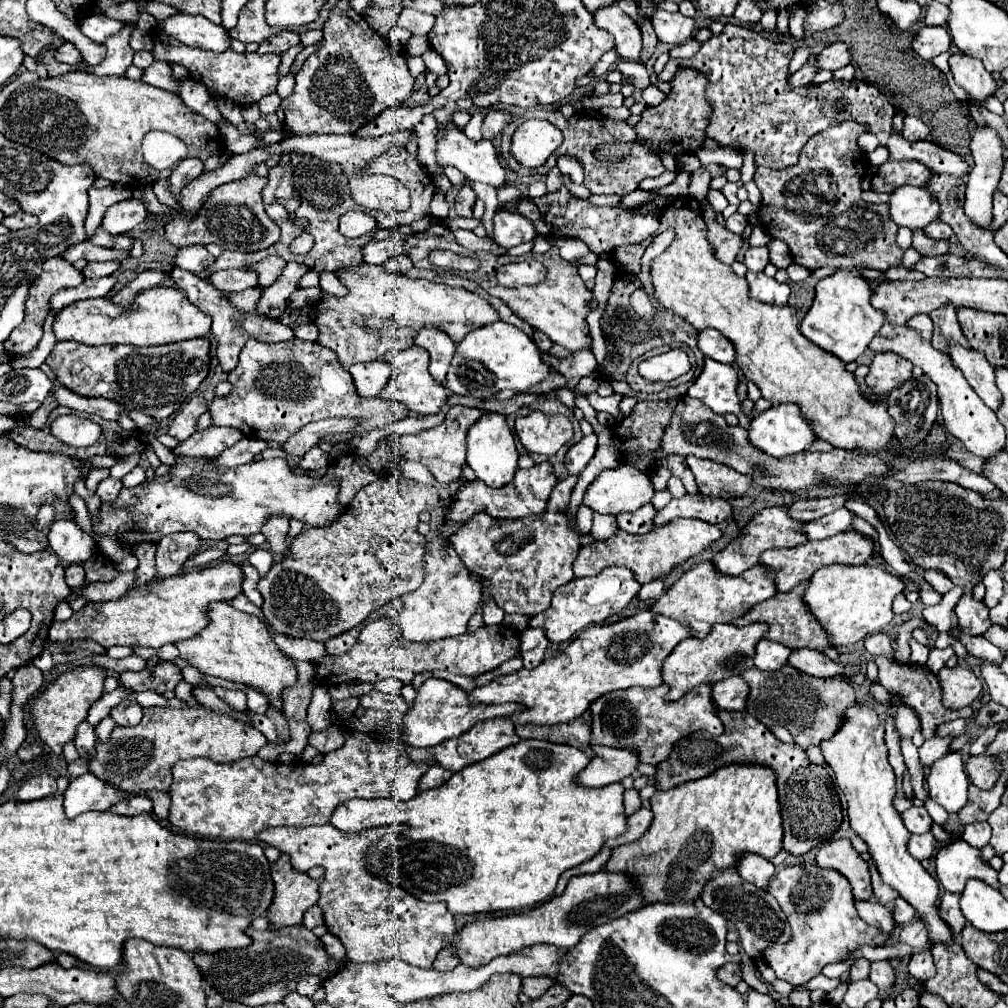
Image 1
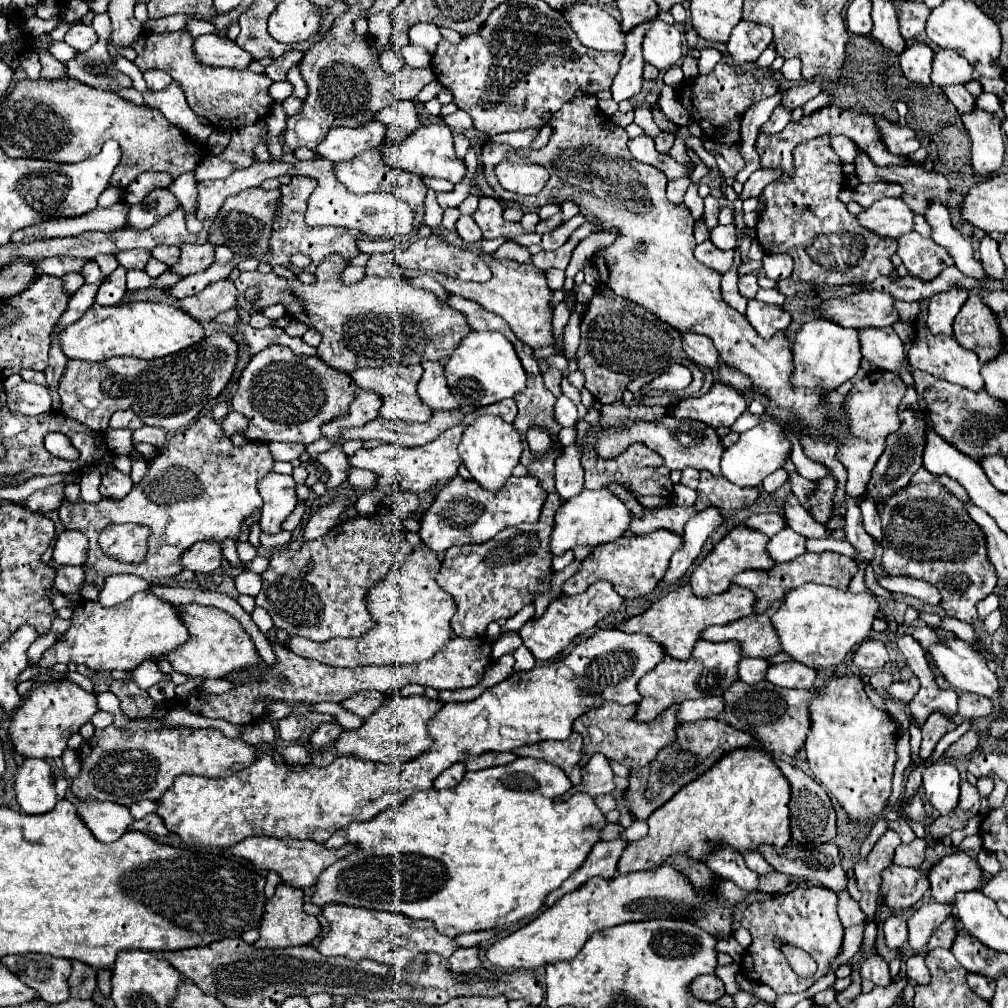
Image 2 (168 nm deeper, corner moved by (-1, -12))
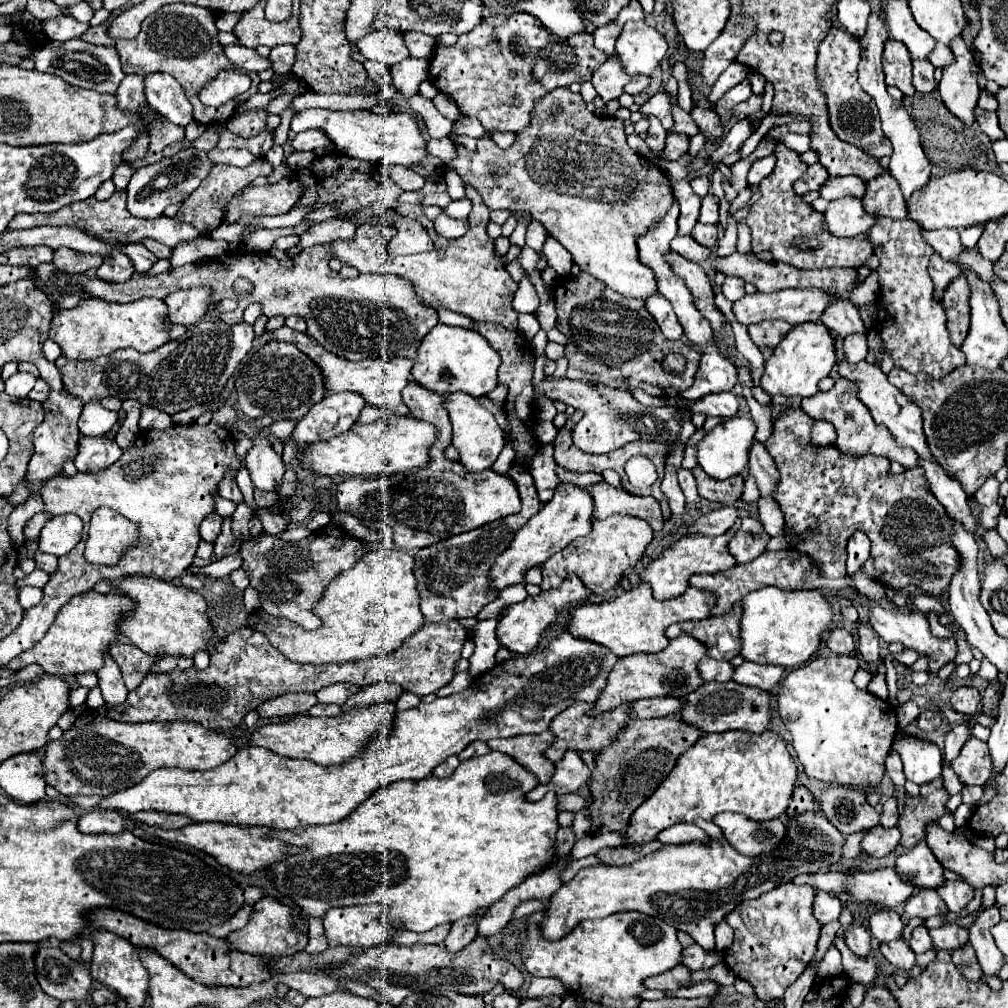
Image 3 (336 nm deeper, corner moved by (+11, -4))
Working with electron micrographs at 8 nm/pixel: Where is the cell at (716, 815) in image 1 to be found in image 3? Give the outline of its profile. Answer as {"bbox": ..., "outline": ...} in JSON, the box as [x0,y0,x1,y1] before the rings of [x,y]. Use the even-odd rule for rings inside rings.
{"bbox":[623,730,797,846],"outline":[[[771,730],[763,734],[705,734],[695,748],[689,748],[685,756],[677,760],[675,772],[663,780],[657,792],[633,812],[623,846],[655,840],[661,830],[677,822],[693,822],[697,818],[713,820],[715,814],[725,810],[739,812],[749,820],[775,820],[785,814],[789,806],[795,776],[797,766],[787,752],[785,740]]]}

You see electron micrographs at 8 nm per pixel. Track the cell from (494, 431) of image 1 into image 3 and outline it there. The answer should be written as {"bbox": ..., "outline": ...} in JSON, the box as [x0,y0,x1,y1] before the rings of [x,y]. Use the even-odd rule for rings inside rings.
{"bbox":[445,392,505,472],"outline":[[[465,392],[459,394],[451,394],[445,402],[451,424],[453,424],[453,436],[451,442],[459,452],[459,462],[463,462],[463,466],[469,472],[483,472],[489,470],[493,466],[493,462],[497,460],[499,452],[505,446],[505,432],[501,430],[501,426],[497,424],[495,416],[485,410],[473,396],[467,396]]]}

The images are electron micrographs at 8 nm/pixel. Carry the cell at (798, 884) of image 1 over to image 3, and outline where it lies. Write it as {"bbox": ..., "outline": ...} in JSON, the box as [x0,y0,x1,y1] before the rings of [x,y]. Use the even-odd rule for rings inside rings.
{"bbox":[723,882,821,1000],"outline":[[[785,882],[755,900],[745,900],[727,914],[725,920],[735,930],[735,942],[723,954],[725,964],[735,976],[755,986],[759,1000],[783,998],[785,988],[797,980],[815,956],[821,924],[813,916],[813,898],[815,890],[811,886]]]}

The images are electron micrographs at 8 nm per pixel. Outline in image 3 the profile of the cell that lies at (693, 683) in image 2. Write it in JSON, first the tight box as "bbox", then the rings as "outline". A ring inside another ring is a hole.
{"bbox":[593,634,707,712],"outline":[[[683,634],[675,640],[671,640],[669,648],[657,654],[631,654],[619,660],[615,668],[611,670],[611,676],[607,678],[607,688],[603,690],[603,696],[597,700],[593,712],[611,712],[619,704],[635,702],[641,698],[657,698],[657,696],[685,696],[699,686],[703,686],[703,678],[699,672],[701,658],[707,656],[707,646],[699,642],[697,638]]]}

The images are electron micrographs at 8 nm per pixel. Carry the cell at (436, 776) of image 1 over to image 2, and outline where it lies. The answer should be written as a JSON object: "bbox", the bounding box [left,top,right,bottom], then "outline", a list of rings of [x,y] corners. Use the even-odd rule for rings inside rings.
{"bbox":[433,764,467,790],"outline":[[[453,764],[451,768],[447,768],[447,770],[443,772],[443,776],[439,776],[439,778],[435,780],[435,786],[433,786],[433,788],[435,788],[435,790],[453,788],[453,786],[457,786],[457,784],[463,780],[465,772],[467,772],[465,764]]]}

